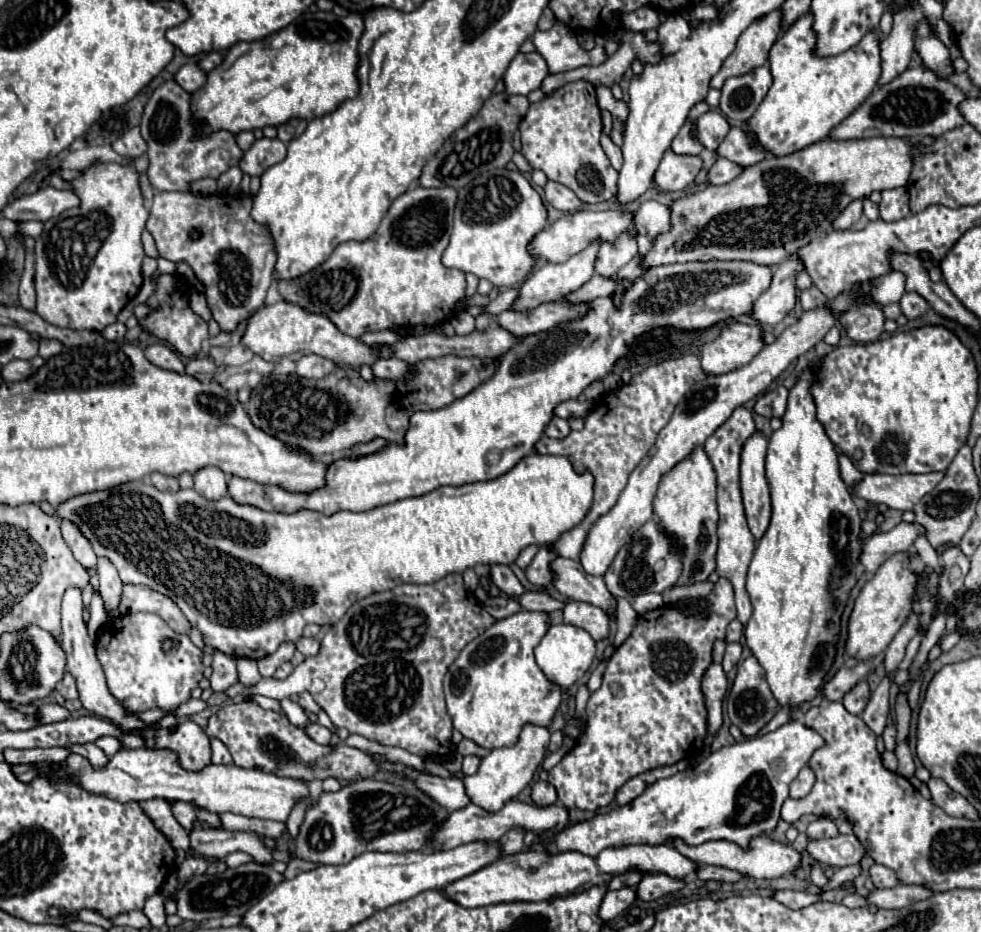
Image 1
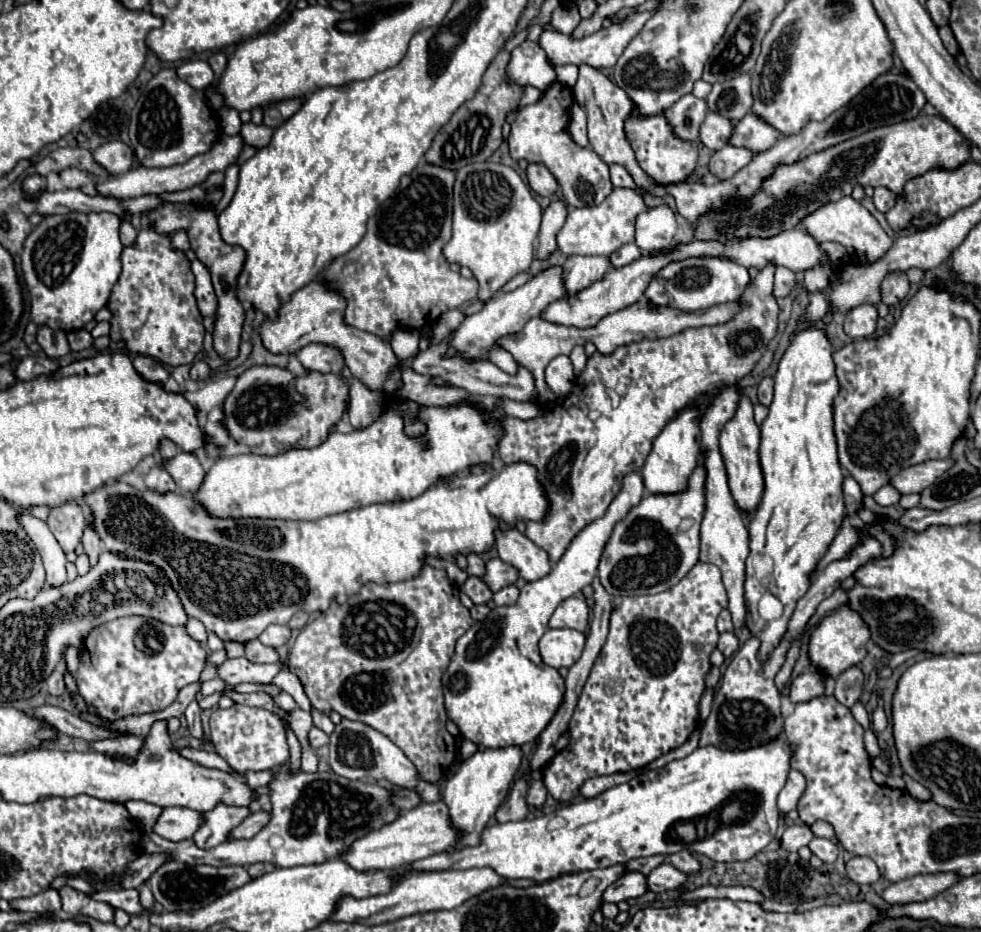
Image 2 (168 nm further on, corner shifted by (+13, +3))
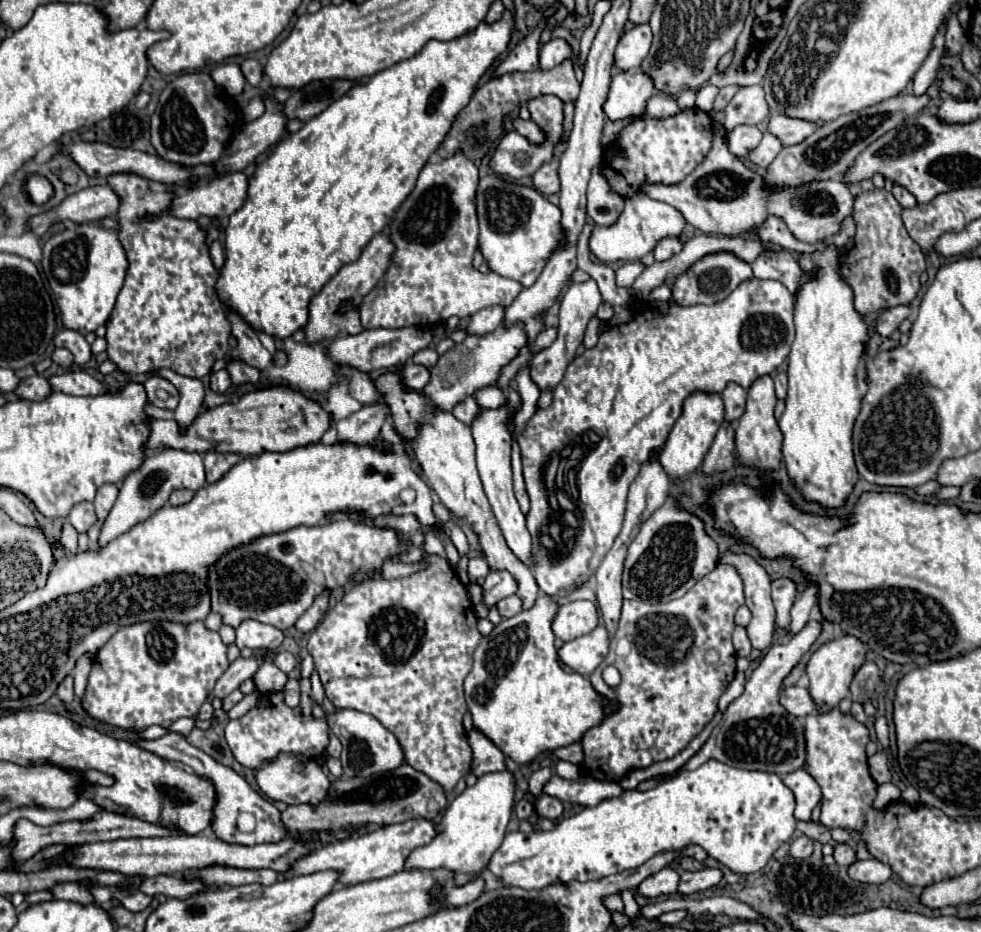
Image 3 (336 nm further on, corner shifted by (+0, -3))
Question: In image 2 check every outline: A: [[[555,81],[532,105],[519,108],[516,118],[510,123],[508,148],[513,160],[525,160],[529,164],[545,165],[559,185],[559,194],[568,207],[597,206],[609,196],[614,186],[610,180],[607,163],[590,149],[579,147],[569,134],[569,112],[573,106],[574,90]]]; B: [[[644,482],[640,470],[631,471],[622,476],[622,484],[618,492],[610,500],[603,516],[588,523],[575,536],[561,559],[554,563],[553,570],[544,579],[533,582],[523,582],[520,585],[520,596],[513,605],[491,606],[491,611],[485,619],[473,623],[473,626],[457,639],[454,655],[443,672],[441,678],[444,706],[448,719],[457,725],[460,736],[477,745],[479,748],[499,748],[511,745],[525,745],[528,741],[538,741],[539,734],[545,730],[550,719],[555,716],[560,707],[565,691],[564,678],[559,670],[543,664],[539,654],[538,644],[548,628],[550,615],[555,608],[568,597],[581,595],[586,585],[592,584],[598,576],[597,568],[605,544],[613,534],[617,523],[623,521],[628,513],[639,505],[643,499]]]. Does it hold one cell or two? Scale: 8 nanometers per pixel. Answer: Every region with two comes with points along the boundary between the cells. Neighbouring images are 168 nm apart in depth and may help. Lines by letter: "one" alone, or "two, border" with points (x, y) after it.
A: one
B: one

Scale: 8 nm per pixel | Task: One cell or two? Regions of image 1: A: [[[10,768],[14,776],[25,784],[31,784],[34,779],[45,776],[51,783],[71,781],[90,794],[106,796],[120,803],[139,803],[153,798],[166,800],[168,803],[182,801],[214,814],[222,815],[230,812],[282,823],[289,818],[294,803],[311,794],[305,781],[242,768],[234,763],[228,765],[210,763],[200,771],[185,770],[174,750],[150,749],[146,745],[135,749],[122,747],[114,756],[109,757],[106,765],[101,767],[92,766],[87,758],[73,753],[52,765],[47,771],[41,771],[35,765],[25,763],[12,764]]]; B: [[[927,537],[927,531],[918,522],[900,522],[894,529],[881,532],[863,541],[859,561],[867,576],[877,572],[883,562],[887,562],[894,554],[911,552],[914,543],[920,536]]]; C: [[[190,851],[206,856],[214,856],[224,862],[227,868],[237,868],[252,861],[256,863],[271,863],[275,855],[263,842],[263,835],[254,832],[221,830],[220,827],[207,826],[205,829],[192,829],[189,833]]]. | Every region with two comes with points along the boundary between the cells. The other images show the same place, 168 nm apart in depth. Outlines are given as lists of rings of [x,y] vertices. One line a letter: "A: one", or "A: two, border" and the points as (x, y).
A: one
B: one
C: two, border (219, 859), (236, 850), (241, 850), (254, 860)

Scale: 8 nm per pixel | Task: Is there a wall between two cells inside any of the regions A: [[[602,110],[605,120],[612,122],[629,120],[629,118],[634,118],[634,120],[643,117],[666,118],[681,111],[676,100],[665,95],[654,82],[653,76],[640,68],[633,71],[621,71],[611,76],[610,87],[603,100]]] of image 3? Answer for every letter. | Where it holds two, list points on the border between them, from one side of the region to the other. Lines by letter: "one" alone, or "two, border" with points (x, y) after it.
A: two, border (662, 93), (656, 93), (648, 101), (643, 116)

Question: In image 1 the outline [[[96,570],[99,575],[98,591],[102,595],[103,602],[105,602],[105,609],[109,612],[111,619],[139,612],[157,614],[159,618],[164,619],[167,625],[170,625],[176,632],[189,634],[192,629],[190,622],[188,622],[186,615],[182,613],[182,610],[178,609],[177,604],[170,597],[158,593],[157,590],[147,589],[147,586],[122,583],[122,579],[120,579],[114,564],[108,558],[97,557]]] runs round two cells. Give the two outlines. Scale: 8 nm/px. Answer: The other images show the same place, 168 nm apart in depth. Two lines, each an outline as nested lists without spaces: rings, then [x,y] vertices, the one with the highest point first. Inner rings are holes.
[[[97,557],[97,574],[99,575],[98,591],[105,602],[105,609],[112,612],[121,603],[122,579],[110,559]]]
[[[123,583],[121,603],[117,609],[109,612],[109,617],[112,619],[139,612],[157,614],[167,625],[181,634],[189,634],[192,629],[186,615],[170,597],[158,593],[157,590],[147,589],[147,586]]]

